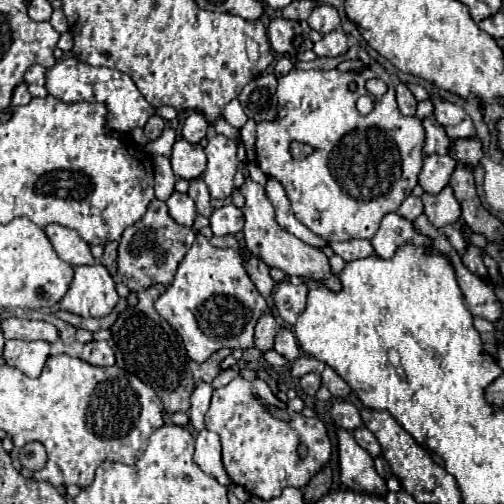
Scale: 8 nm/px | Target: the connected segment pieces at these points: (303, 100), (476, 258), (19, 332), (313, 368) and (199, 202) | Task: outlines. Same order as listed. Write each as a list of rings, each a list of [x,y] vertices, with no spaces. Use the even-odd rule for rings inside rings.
[[[290,70],[288,74],[278,78],[278,114],[272,122],[258,124],[258,138],[256,138],[256,162],[260,170],[276,178],[292,204],[294,216],[308,226],[314,234],[322,236],[326,242],[340,242],[352,238],[374,238],[380,220],[396,212],[404,198],[412,194],[412,188],[418,182],[418,174],[422,170],[422,146],[424,146],[424,126],[422,120],[416,116],[402,116],[396,104],[394,94],[394,80],[390,74],[378,74],[388,84],[388,92],[374,100],[374,110],[362,116],[356,110],[356,100],[362,94],[368,94],[362,72],[340,72],[340,70]],[[356,82],[356,92],[348,90],[348,84]],[[290,142],[304,142],[314,146],[314,152],[304,158],[296,160],[290,156]]]
[[[468,246],[466,248],[466,252],[464,252],[464,256],[462,256],[462,262],[464,262],[464,266],[472,272],[472,274],[476,274],[476,276],[480,276],[480,278],[486,278],[488,276],[488,270],[486,270],[486,266],[484,266],[484,262],[482,262],[482,248],[476,248],[476,246]]]
[[[8,318],[2,322],[4,338],[20,340],[44,340],[54,344],[58,340],[58,330],[54,324],[44,320],[26,320],[26,318]]]
[[[300,356],[298,360],[294,360],[290,374],[296,376],[296,378],[300,378],[300,376],[304,376],[304,374],[308,374],[308,372],[320,374],[320,372],[324,370],[324,366],[326,366],[324,362],[316,360],[316,358],[312,358],[312,356]]]
[[[196,178],[196,180],[190,182],[188,196],[194,200],[198,214],[202,214],[202,216],[206,216],[206,218],[212,214],[214,208],[212,208],[212,204],[210,204],[210,192],[208,192],[208,186],[204,184],[202,178]]]

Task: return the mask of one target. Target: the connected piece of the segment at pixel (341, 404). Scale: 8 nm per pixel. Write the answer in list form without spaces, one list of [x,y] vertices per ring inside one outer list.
[[[344,400],[334,402],[334,406],[330,410],[330,416],[332,416],[332,420],[338,428],[344,428],[344,430],[350,430],[350,432],[364,426],[364,422],[360,418],[360,410],[354,404],[344,402]]]

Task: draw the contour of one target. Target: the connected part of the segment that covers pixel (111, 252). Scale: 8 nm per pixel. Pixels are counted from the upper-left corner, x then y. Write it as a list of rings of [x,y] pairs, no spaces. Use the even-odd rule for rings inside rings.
[[[108,242],[100,258],[100,262],[110,270],[110,274],[116,274],[116,250],[118,250],[118,242]]]

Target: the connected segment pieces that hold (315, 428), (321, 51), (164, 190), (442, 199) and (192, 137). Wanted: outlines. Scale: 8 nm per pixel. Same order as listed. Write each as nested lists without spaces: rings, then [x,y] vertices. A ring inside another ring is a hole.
[[[238,376],[230,384],[214,390],[212,404],[206,414],[206,428],[220,436],[222,464],[230,480],[262,500],[276,498],[284,486],[304,488],[332,456],[332,442],[326,424],[320,418],[306,418],[300,412],[290,410],[260,378],[248,382]],[[266,404],[284,410],[288,418],[274,418],[264,410]]]
[[[338,28],[324,34],[318,42],[314,42],[316,56],[340,56],[348,50],[348,36]]]
[[[157,156],[154,159],[154,194],[158,200],[168,200],[170,194],[174,192],[174,184],[176,184],[176,176],[170,168],[170,158],[166,156]]]
[[[446,186],[438,194],[422,194],[422,204],[424,204],[424,214],[436,228],[454,224],[462,216],[460,204],[454,198],[454,192],[450,186]]]
[[[190,114],[184,124],[182,124],[182,136],[188,140],[188,142],[200,142],[208,132],[208,122],[202,114]]]

